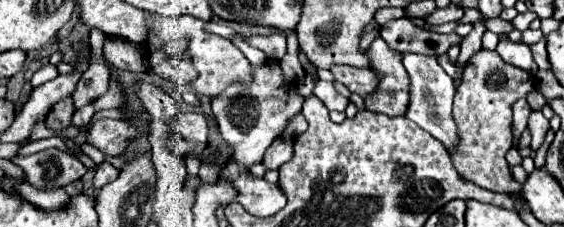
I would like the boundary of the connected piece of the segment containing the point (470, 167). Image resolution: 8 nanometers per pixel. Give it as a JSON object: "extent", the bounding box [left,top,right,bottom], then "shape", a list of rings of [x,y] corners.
{"extent":[453,49,535,193],"shape":[[[481,49],[479,53],[475,53],[475,57],[471,57],[469,65],[463,71],[463,81],[457,89],[453,103],[453,119],[461,137],[461,153],[457,153],[453,165],[461,177],[495,193],[509,193],[521,189],[521,185],[511,175],[505,153],[513,147],[511,107],[531,89],[535,89],[533,77],[527,71],[505,63],[497,55],[497,51]]]}

